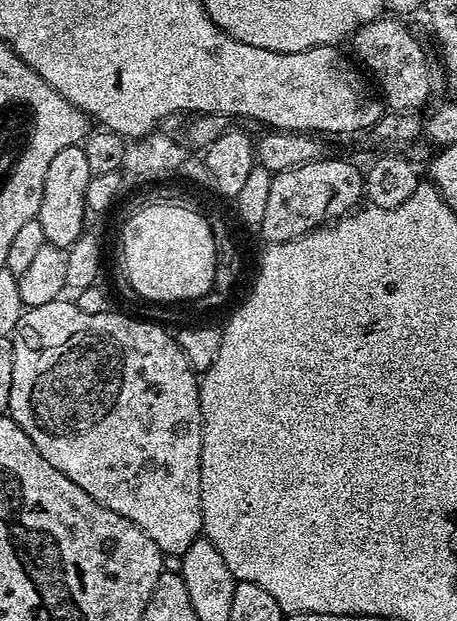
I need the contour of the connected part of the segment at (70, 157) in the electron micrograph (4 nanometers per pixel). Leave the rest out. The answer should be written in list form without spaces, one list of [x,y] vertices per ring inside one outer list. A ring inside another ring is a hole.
[[[80,144],[66,146],[50,161],[50,170],[46,170],[46,182],[42,186],[42,202],[36,219],[42,222],[42,234],[45,241],[55,248],[67,250],[72,243],[85,235],[84,216],[89,215],[88,187],[93,174],[86,163],[86,154]]]

